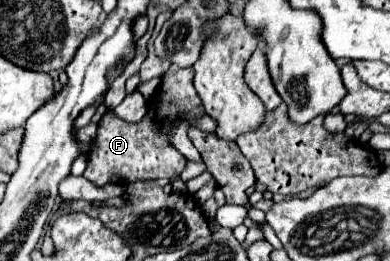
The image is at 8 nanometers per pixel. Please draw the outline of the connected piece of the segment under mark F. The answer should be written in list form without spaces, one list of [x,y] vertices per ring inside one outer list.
[[[175,64],[163,74],[163,80],[151,100],[147,102],[147,114],[141,122],[125,122],[117,118],[113,112],[107,112],[97,130],[97,138],[87,152],[87,170],[83,176],[95,186],[105,186],[111,182],[111,176],[117,174],[123,184],[133,184],[137,180],[153,180],[153,178],[177,178],[187,166],[185,156],[173,148],[169,142],[169,130],[179,122],[187,120],[187,116],[203,116],[201,98],[193,88],[193,68],[177,68]]]

